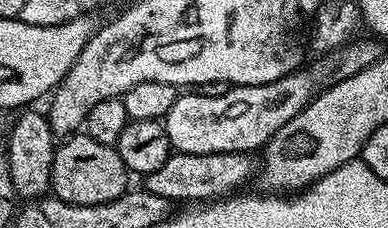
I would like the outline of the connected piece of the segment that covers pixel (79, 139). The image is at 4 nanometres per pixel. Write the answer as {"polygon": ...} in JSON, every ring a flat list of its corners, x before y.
{"polygon":[[84,134,66,136,54,147,51,162,52,195,75,206,99,206,119,198,130,187,131,173,112,144,95,142]]}

